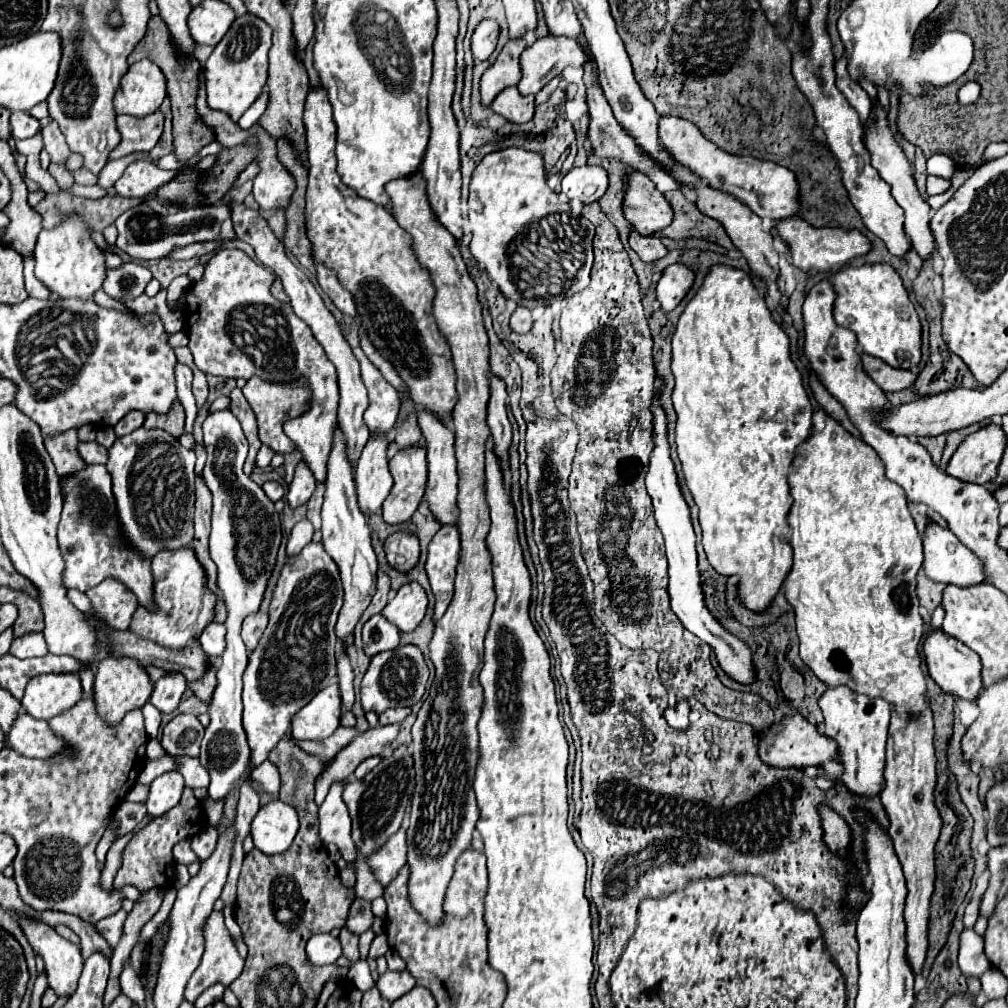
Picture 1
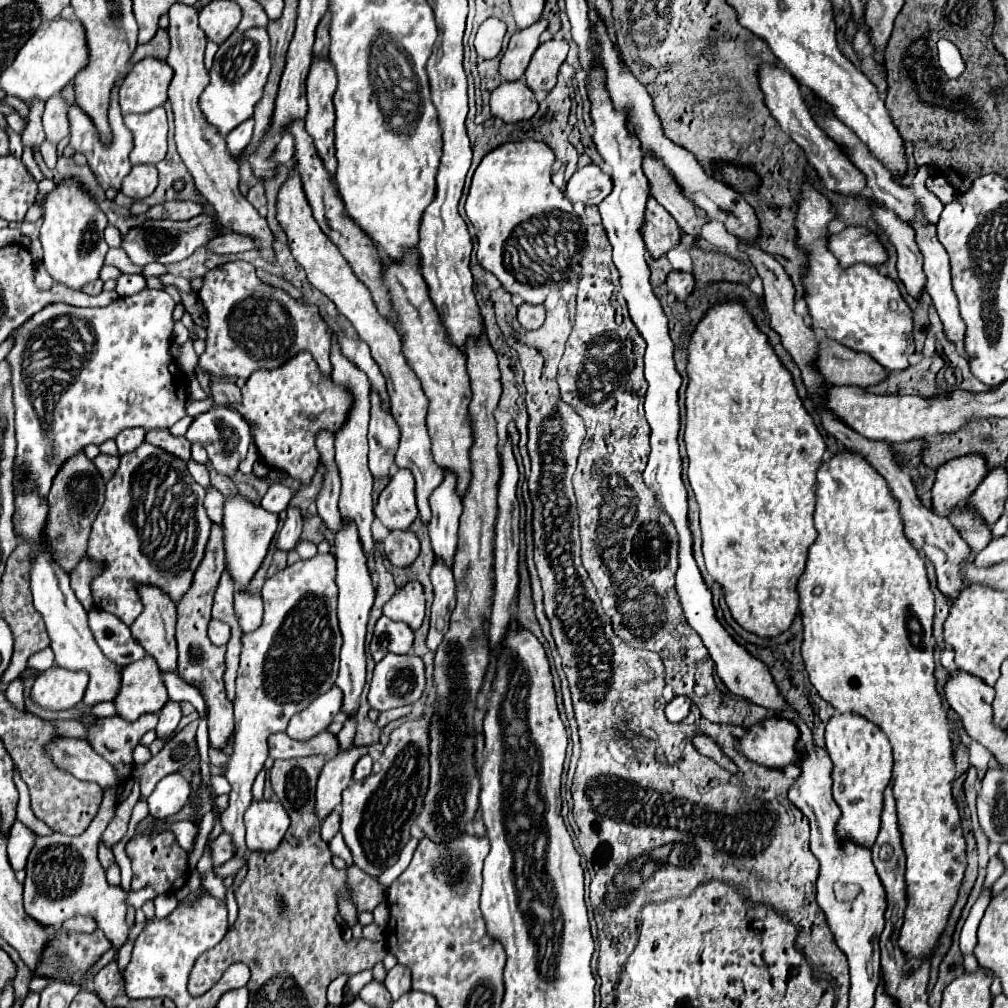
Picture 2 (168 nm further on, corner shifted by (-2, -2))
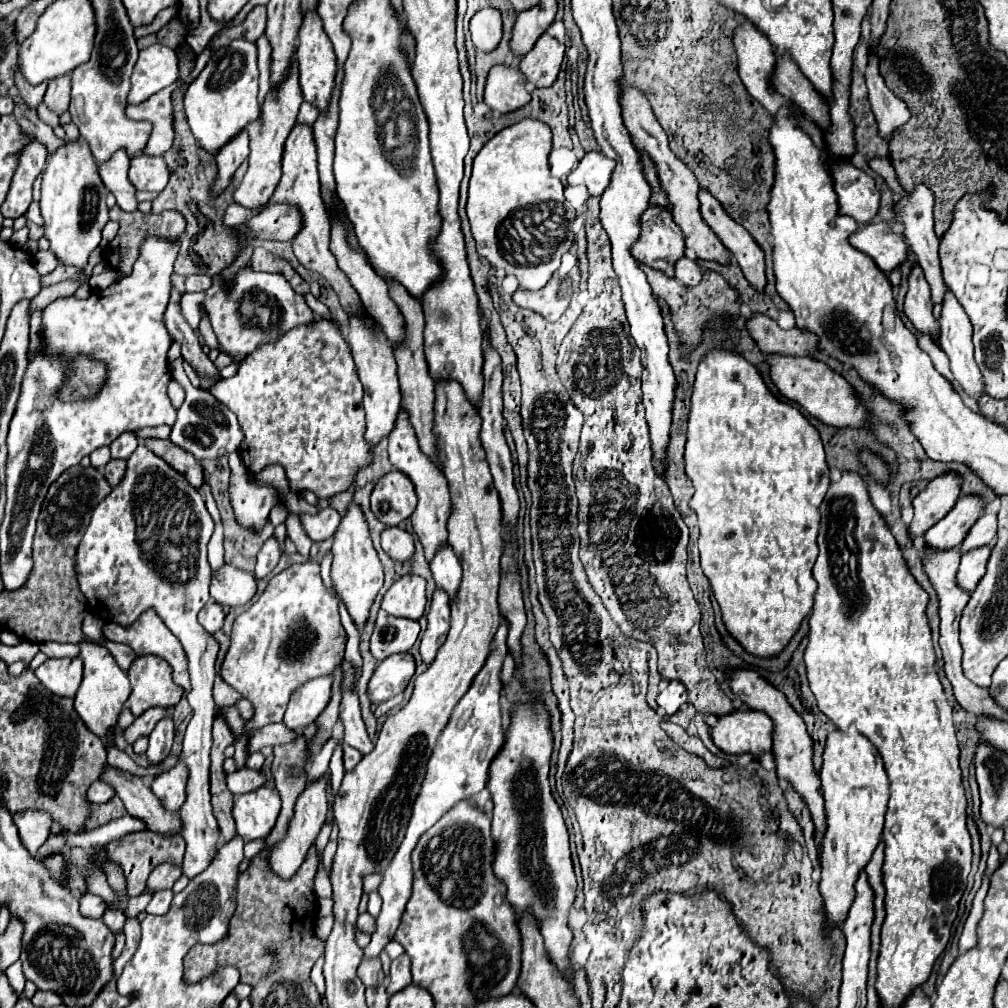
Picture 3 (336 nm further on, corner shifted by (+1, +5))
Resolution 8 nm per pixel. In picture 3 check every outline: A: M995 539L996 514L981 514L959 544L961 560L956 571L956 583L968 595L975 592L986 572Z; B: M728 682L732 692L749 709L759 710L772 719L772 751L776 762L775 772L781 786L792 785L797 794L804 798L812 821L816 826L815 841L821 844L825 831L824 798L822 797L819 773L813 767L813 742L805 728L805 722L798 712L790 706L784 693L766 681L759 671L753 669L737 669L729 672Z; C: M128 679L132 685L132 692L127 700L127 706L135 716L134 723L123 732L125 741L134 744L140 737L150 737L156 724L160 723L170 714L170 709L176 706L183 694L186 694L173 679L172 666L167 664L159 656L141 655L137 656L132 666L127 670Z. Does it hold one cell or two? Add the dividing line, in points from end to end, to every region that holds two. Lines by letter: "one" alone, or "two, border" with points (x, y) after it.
A: two, border (991, 546), (988, 544), (976, 547), (961, 555)
B: one
C: two, border (169, 710), (166, 707), (160, 706), (149, 707), (135, 717)

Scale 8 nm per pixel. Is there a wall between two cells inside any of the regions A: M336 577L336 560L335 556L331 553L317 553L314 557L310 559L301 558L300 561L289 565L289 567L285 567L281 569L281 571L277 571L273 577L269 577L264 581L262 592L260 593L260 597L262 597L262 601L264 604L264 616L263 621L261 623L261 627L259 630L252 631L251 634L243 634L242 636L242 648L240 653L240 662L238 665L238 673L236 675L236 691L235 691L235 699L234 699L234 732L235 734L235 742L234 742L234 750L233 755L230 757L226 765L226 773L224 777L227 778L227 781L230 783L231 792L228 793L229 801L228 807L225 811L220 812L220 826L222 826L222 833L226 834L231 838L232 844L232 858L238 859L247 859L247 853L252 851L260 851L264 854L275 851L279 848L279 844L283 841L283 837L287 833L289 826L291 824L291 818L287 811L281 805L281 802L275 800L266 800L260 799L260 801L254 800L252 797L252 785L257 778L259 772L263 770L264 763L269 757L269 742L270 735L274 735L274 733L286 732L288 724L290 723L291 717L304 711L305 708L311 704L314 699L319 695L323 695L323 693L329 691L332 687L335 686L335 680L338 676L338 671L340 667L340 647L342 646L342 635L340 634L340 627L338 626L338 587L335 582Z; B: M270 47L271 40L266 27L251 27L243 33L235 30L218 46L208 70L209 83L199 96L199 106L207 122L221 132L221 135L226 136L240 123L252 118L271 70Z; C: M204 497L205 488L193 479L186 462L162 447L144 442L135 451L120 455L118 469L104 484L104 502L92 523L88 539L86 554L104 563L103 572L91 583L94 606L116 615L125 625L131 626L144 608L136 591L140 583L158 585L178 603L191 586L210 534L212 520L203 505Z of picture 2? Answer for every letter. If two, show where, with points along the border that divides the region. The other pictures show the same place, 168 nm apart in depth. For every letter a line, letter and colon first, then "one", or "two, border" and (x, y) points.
A: two, border (254, 800), (243, 813), (245, 846), (248, 852)
B: one
C: one

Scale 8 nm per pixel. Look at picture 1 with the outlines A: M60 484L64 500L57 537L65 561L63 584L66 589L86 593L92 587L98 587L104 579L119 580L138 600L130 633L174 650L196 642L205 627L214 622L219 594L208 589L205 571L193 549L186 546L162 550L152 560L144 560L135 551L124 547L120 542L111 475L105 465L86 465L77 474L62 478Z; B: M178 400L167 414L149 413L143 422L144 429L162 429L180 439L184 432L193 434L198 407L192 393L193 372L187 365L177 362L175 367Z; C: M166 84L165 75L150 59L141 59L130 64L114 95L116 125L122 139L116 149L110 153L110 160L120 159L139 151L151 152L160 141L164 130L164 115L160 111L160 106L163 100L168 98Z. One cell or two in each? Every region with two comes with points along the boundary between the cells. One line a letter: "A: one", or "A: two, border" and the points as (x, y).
A: two, border (152, 560), (150, 566), (154, 608), (138, 606)
B: two, border (179, 400), (185, 415), (184, 431)
C: two, border (159, 110), (143, 116), (117, 114)

